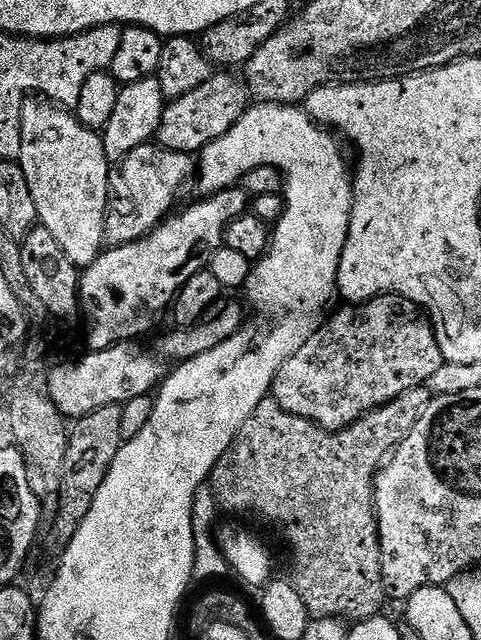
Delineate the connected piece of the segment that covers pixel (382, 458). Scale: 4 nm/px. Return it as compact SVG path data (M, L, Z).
M428 387L412 388L382 408L366 412L363 418L341 432L328 432L307 418L285 412L283 406L267 398L259 402L251 418L243 422L233 445L214 466L211 487L222 513L258 516L281 531L293 559L291 583L299 590L299 598L303 598L303 606L307 606L310 617L336 616L360 622L382 615L381 607L387 604L387 597L381 581L381 543L377 537L373 486L379 469L403 438L411 434L411 426L419 422L430 399Z

